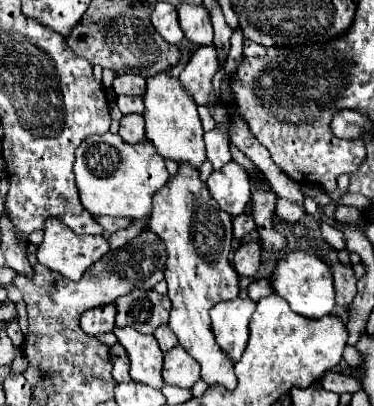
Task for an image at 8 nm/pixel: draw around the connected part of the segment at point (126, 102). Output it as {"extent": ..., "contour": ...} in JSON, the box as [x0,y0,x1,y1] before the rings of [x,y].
{"extent":[117,95,143,115],"contour":[[[119,95],[117,105],[123,115],[127,113],[143,113],[143,97],[129,97],[129,95]]]}

